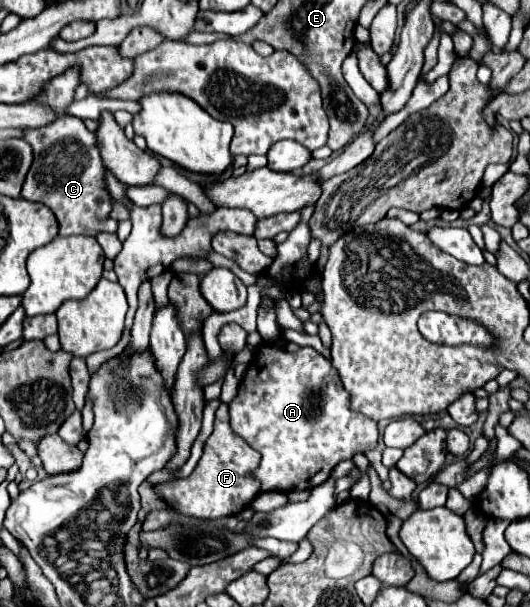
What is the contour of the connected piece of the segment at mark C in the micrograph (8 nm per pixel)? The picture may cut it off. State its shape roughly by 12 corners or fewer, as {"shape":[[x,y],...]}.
{"shape":[[78,73],[50,81],[58,117],[24,129],[34,149],[22,197],[60,235],[116,231],[92,131],[66,115]]}

